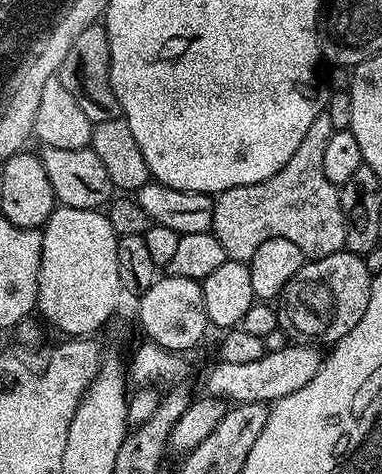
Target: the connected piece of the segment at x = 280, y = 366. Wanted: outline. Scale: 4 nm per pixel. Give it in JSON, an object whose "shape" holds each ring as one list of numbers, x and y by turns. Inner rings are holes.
{"shape":[[288,343,279,351,264,352,263,357,253,363,215,363,207,373,206,392,227,403,267,405,277,399,285,399,285,395,293,395,293,391,301,391,301,387,305,387,305,383,317,375,324,354,314,344,299,344,303,345]]}

